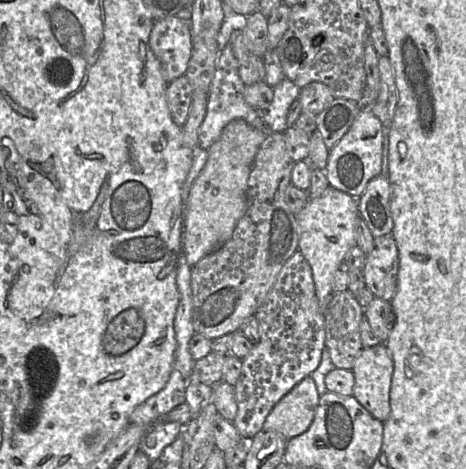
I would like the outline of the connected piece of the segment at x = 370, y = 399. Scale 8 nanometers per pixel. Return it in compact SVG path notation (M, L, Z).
M379 344L374 347L364 347L352 368L355 383L353 396L358 402L379 421L385 421L391 412L390 390L394 363L386 344Z

